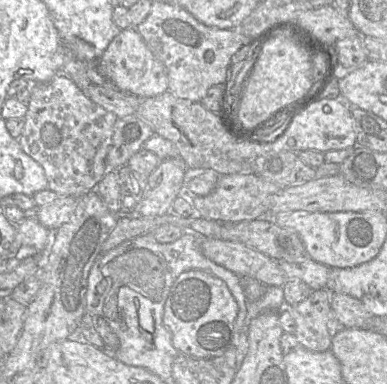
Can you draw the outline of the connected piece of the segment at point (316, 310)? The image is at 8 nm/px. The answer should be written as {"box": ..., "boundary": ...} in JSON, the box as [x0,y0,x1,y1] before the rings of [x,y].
{"box":[286,290,343,352],"boundary":[[[313,290],[303,301],[286,306],[295,321],[299,346],[314,352],[330,350],[333,337],[343,328],[331,309],[330,292]]]}

